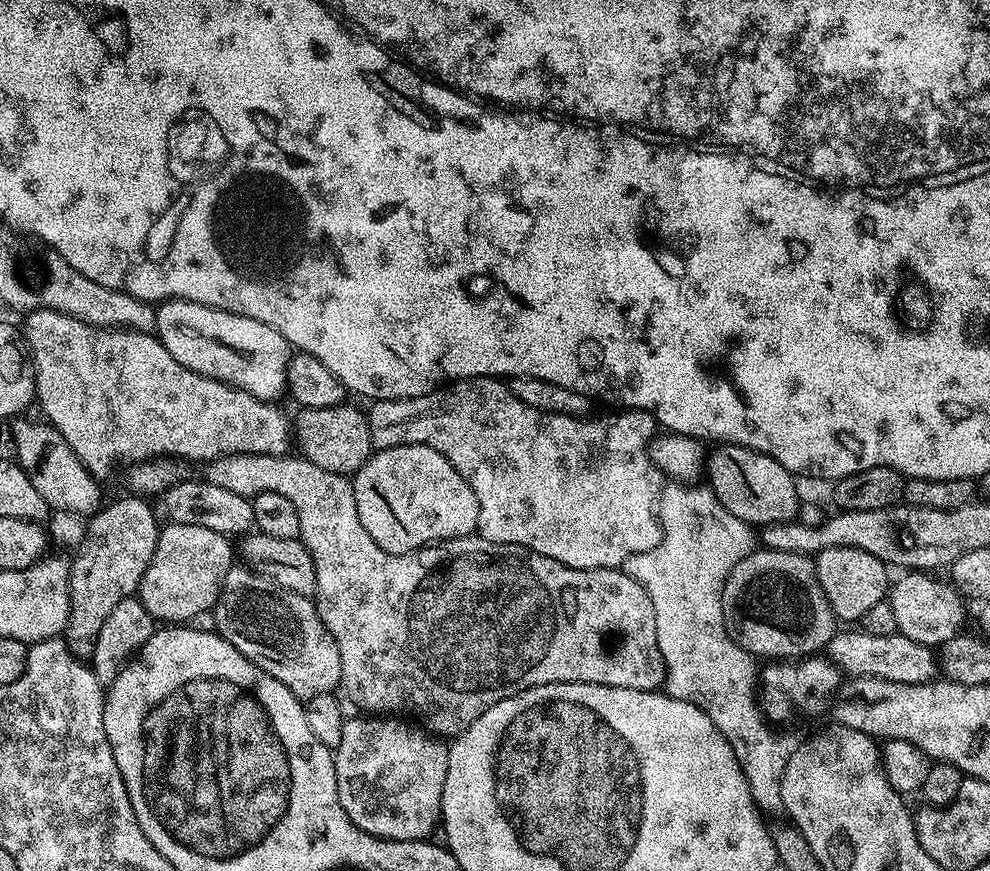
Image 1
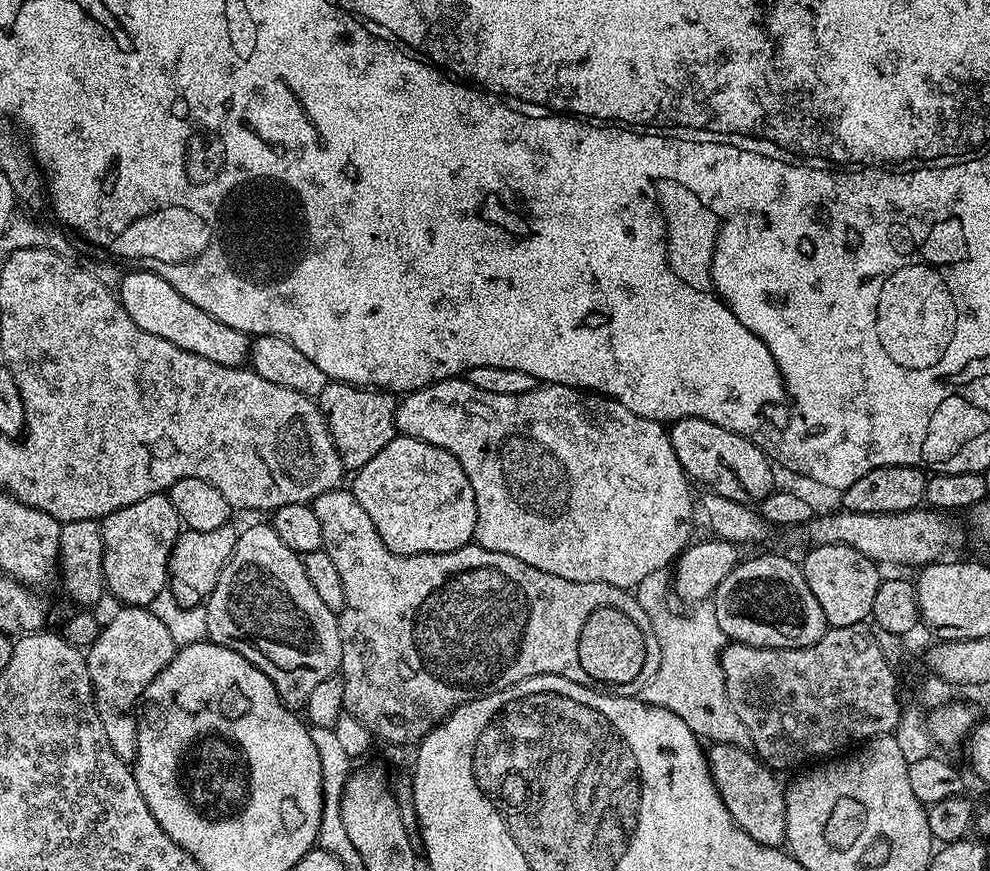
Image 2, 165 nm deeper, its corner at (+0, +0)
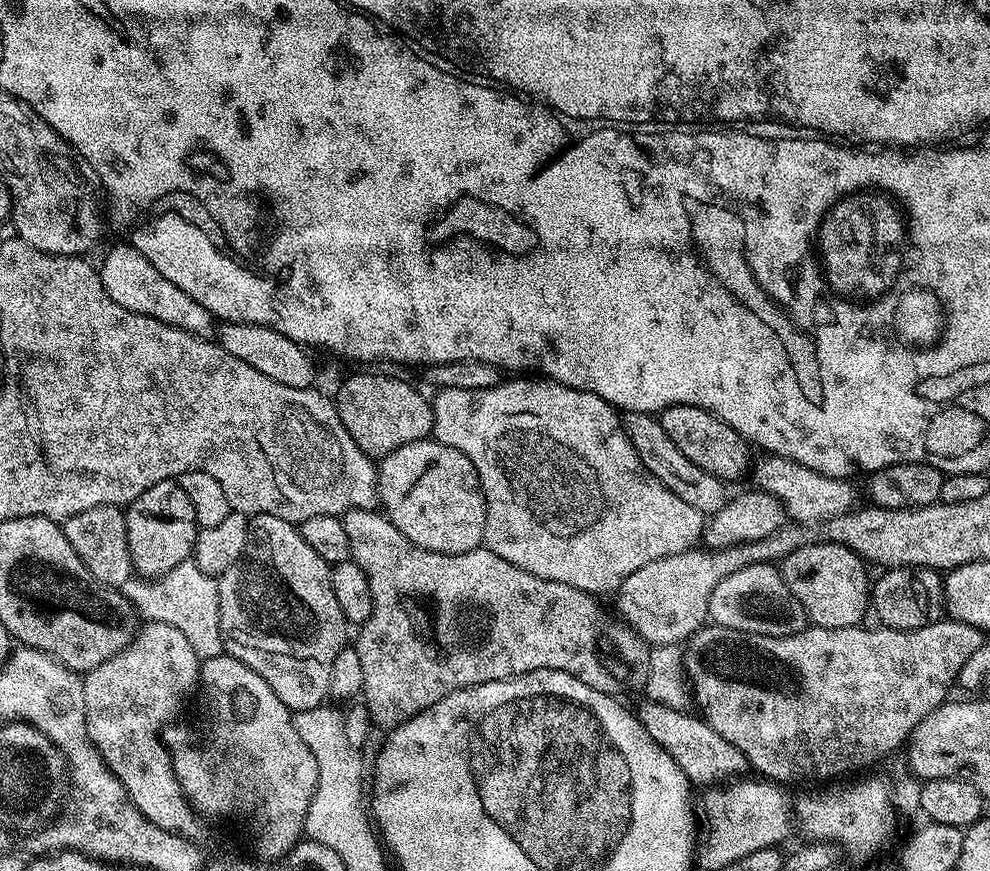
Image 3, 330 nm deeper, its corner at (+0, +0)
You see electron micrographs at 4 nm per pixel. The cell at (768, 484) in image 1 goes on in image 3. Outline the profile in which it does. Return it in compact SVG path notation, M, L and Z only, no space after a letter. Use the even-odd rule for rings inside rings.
M675 404L669 408L663 408L658 414L658 419L662 430L666 430L670 442L674 442L674 446L678 446L678 450L682 450L682 454L686 454L686 458L690 458L690 462L694 462L694 466L702 466L702 470L706 470L706 474L714 474L722 481L731 482L731 480L738 479L744 471L744 475L749 471L748 451L750 451L750 445L748 441L739 436L730 426L726 426L726 422L722 422L714 414L710 414L698 406Z

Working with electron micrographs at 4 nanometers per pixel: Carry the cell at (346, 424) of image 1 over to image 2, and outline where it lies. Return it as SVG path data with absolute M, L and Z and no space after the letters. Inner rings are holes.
M329 382L326 390L322 390L318 397L318 403L345 469L355 470L366 466L366 462L370 462L370 458L374 458L374 454L378 454L378 450L385 448L398 434L396 430L398 400L391 392L378 388L362 388L354 384Z

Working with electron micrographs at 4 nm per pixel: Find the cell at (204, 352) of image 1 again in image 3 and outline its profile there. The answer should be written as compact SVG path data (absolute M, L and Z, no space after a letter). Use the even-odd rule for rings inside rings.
M123 242L112 248L104 256L104 265L98 271L102 278L102 286L106 286L106 294L118 302L118 306L126 306L134 314L142 314L154 318L163 324L174 326L178 330L192 332L196 336L211 337L214 332L214 318L201 304L194 302L186 290L178 290L170 278L162 278L154 266L131 243Z

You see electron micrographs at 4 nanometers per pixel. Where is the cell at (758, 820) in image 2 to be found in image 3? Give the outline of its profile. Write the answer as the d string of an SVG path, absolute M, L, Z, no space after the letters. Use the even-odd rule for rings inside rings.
M645 699L643 703L638 708L641 726L646 734L650 734L650 738L654 738L654 742L658 742L658 746L662 746L662 750L666 750L666 754L670 754L672 761L680 767L682 774L688 776L693 785L710 786L735 777L743 773L740 772L743 768L749 767L742 750L738 750L738 746L730 746L730 742L726 742L726 738L722 738L722 734L718 734L718 730L714 730L699 715L691 716L688 710L671 708L650 699Z

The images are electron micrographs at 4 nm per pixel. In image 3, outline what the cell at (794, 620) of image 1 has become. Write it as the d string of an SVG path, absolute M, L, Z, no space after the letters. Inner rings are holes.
M775 563L751 564L730 574L730 578L722 578L714 586L714 594L710 594L708 614L713 625L759 636L789 636L803 632L806 627L802 602L790 594L790 586L786 586Z

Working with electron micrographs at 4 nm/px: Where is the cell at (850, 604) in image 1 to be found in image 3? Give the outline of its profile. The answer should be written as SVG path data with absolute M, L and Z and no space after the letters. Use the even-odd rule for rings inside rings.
M809 542L779 565L790 594L802 602L805 617L817 628L854 628L870 612L870 576L857 552L831 542Z

